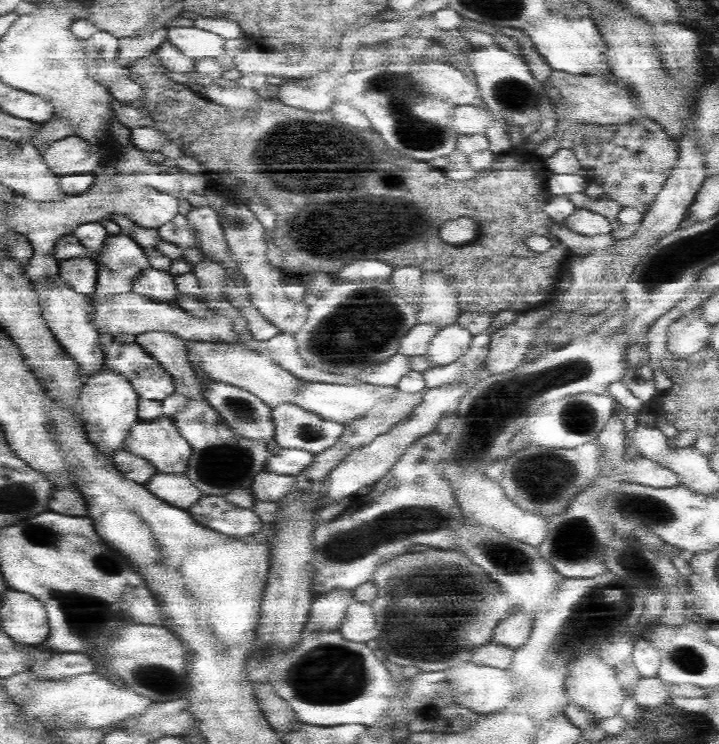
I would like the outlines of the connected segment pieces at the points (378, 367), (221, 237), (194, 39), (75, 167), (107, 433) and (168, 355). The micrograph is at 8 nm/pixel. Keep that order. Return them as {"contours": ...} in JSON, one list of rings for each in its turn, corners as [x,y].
{"contours":[[[[395,354],[380,364],[370,364],[356,372],[354,378],[360,383],[375,385],[396,385],[397,382],[410,370],[408,361],[410,356]]],[[[212,207],[191,208],[187,216],[198,230],[202,238],[202,253],[210,259],[218,260],[222,267],[235,268],[238,263],[226,244],[226,237],[219,222],[219,212]]],[[[194,26],[167,28],[167,34],[168,42],[192,58],[218,56],[226,46],[226,37]]],[[[78,136],[54,142],[43,154],[43,159],[56,175],[91,173],[99,165],[98,155]]],[[[103,367],[96,374],[92,374],[82,388],[80,404],[82,414],[86,419],[85,432],[94,433],[92,441],[102,441],[110,449],[120,450],[126,433],[138,421],[139,400],[141,396],[134,388],[133,382],[125,374],[108,367]]],[[[149,330],[138,334],[138,344],[144,346],[147,352],[152,352],[152,357],[158,359],[166,371],[174,377],[175,390],[188,398],[200,392],[200,382],[194,378],[200,376],[192,367],[188,358],[186,340],[180,335],[164,330]]]]}

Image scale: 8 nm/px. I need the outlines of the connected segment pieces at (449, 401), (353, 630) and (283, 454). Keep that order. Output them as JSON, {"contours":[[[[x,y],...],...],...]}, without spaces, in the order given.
{"contours":[[[[442,386],[438,390],[430,390],[428,396],[424,398],[424,401],[420,403],[415,410],[409,415],[412,416],[409,419],[400,421],[393,425],[387,432],[378,436],[376,440],[370,442],[370,444],[363,447],[356,447],[352,450],[340,464],[337,464],[330,472],[330,482],[328,482],[328,492],[326,496],[320,500],[320,504],[334,504],[338,502],[340,498],[354,495],[362,486],[368,486],[372,482],[378,482],[384,478],[384,474],[396,464],[396,460],[404,454],[404,450],[422,434],[432,433],[434,430],[434,424],[436,420],[441,417],[442,412],[450,410],[450,408],[456,408],[458,402],[460,402],[460,396],[462,396],[467,388],[448,388]]],[[[355,601],[350,604],[340,630],[344,637],[354,642],[368,642],[378,636],[376,618],[370,604]]],[[[276,445],[276,448],[269,448],[270,454],[266,459],[266,470],[268,472],[280,475],[295,475],[304,470],[311,462],[314,453],[306,452],[304,449],[282,448]]]]}

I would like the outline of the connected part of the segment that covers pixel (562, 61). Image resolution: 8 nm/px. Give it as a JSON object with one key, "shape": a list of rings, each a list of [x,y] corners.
{"shape":[[[550,14],[546,22],[538,22],[536,26],[528,29],[528,34],[536,43],[538,52],[544,55],[548,64],[556,70],[568,70],[570,74],[598,76],[604,81],[613,82],[614,76],[610,64],[606,61],[606,44],[596,24],[589,18],[568,20],[564,17]]]}

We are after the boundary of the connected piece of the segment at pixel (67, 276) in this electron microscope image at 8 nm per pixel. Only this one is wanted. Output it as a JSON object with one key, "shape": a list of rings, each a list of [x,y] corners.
{"shape":[[[89,254],[59,259],[59,277],[76,292],[93,294],[98,284],[98,263]]]}

